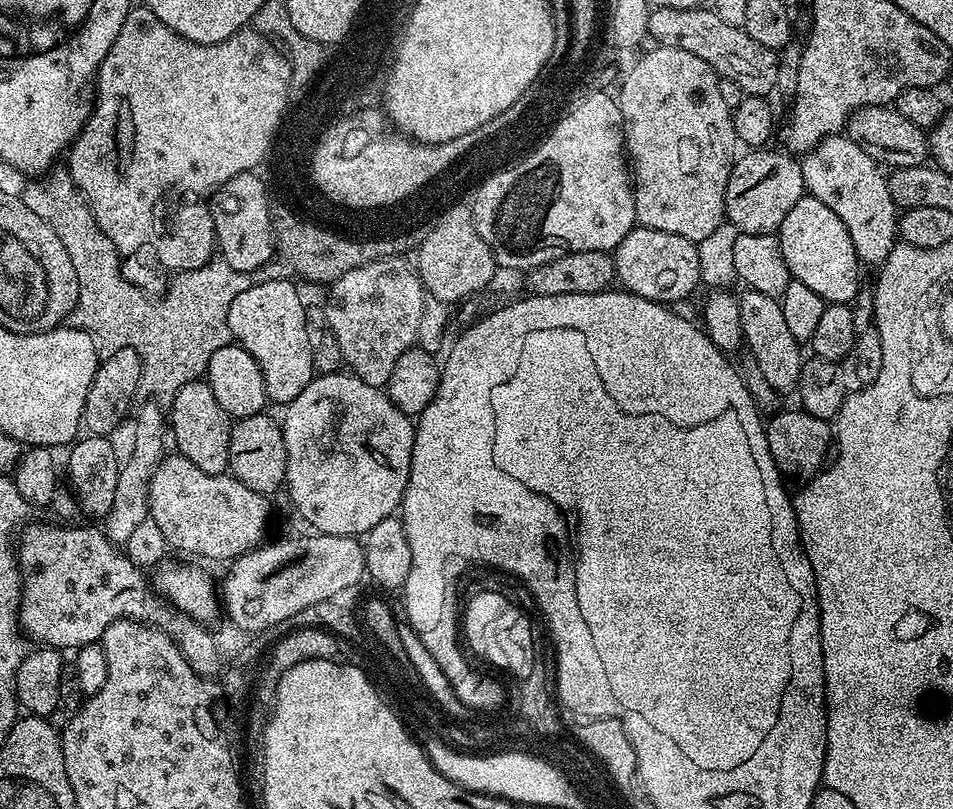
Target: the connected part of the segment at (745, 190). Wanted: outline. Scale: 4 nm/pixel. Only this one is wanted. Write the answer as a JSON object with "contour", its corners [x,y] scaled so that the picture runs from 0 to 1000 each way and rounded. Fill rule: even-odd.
{"contour":[[[785,185],[768,204],[768,214],[762,225],[760,266],[763,276],[772,281],[773,288],[814,289],[821,279],[821,269],[833,260],[833,250],[846,241],[839,198],[834,192],[806,185]]]}

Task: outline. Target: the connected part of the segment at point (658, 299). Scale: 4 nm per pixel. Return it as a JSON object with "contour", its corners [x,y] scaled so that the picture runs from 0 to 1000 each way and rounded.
{"contour":[[[666,281],[648,299],[644,309],[646,324],[646,346],[656,361],[663,361],[687,376],[709,378],[729,356],[736,355],[732,309],[725,297],[716,294],[716,289],[699,289],[699,284],[682,284]]]}

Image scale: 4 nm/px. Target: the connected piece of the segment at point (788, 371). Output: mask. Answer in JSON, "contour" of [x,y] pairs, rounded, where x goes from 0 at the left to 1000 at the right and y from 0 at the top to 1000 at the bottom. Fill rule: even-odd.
{"contour":[[[790,356],[778,360],[774,366],[774,386],[779,393],[780,424],[785,425],[784,439],[795,447],[800,467],[812,477],[815,487],[823,487],[836,478],[839,472],[839,459],[844,456],[845,441],[839,440],[842,426],[829,413],[821,378],[813,366],[795,363]],[[779,362],[779,363],[778,363]]]}

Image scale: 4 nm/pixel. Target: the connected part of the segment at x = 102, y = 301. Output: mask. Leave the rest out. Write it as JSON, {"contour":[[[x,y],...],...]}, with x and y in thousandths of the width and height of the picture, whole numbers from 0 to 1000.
{"contour":[[[56,205],[41,220],[29,225],[25,237],[23,236],[23,246],[27,255],[31,255],[31,260],[36,260],[36,265],[40,265],[40,269],[44,269],[44,274],[48,274],[48,279],[52,279],[52,284],[57,284],[57,289],[61,289],[65,304],[69,304],[69,314],[73,314],[73,324],[78,324],[78,339],[82,339],[82,373],[71,389],[70,399],[77,405],[85,405],[87,410],[94,412],[110,436],[140,430],[151,454],[150,478],[156,480],[164,489],[179,492],[187,482],[191,482],[191,477],[195,477],[195,472],[211,468],[217,461],[220,438],[244,424],[239,397],[241,373],[246,373],[246,368],[250,368],[254,358],[262,358],[267,347],[279,346],[283,341],[280,331],[269,336],[265,344],[261,340],[249,340],[249,336],[236,331],[228,319],[224,319],[211,331],[182,340],[176,362],[169,371],[158,371],[151,366],[152,357],[140,351],[128,331],[126,336],[126,313],[120,299],[115,299],[115,294],[111,294],[111,289],[103,279],[97,257],[80,234],[70,206]]]}

